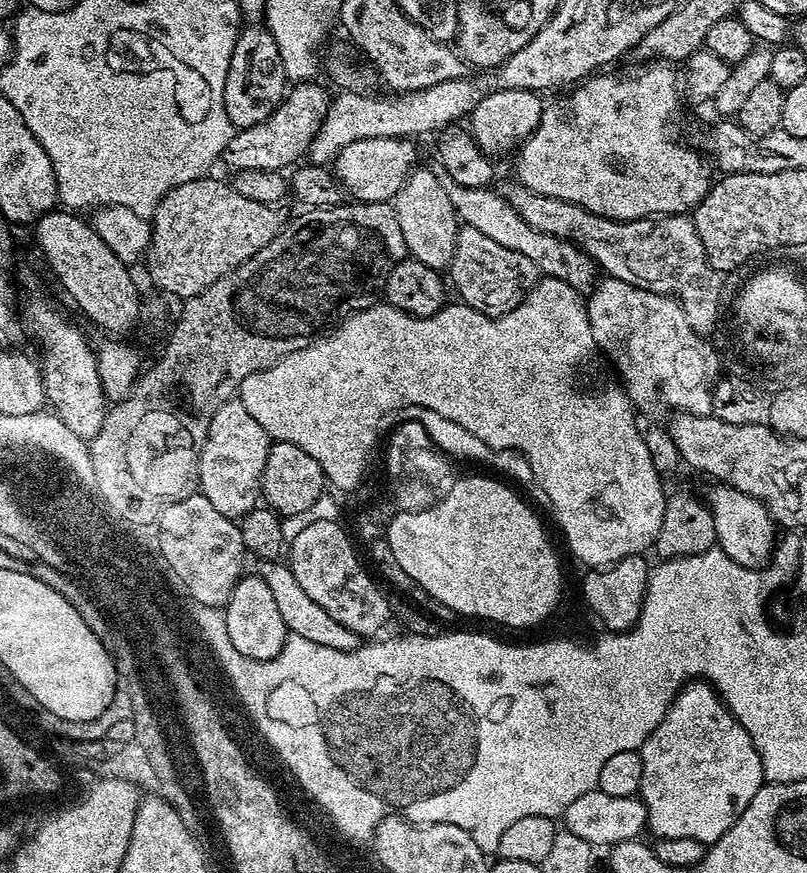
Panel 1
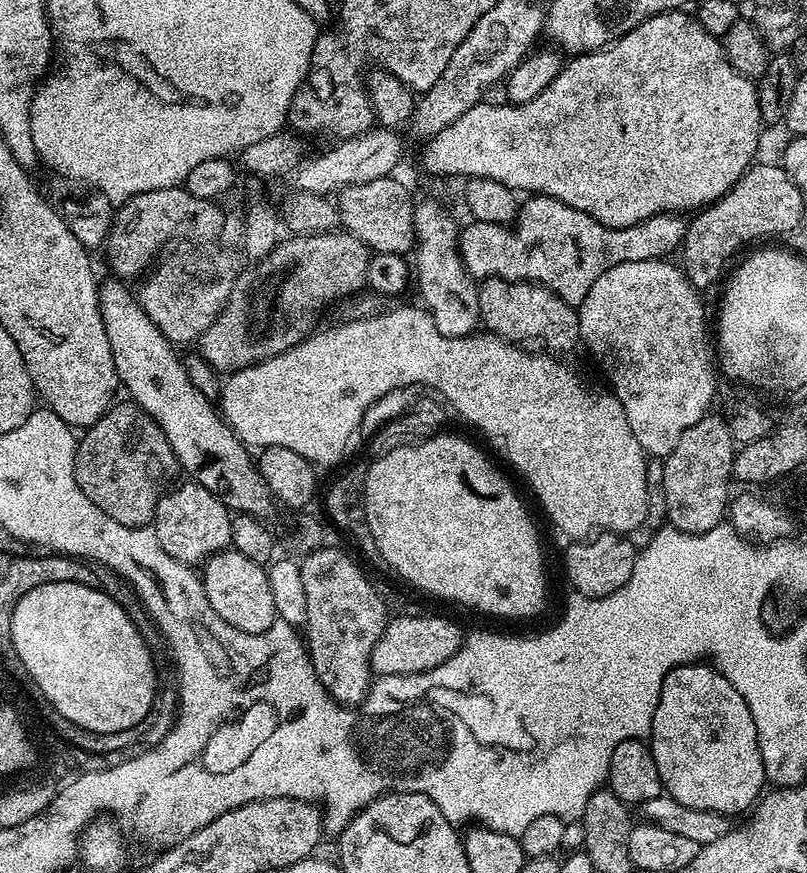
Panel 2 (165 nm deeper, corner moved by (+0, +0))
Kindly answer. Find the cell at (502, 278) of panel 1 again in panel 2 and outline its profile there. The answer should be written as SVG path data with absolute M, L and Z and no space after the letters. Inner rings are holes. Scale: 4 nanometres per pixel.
M488 278L483 281L480 288L480 304L478 303L478 316L489 333L499 336L509 342L519 342L524 346L532 346L535 340L541 340L548 348L572 348L580 340L580 317L577 309L553 296L546 288L535 282L513 282L503 278Z

